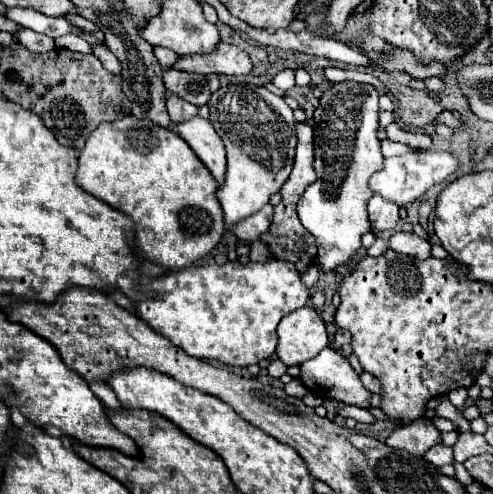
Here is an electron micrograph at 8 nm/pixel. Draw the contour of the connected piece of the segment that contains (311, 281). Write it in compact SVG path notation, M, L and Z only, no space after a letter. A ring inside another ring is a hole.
M317 263L312 264L312 266L310 266L310 268L301 275L302 283L310 289L317 283L319 273L319 265Z

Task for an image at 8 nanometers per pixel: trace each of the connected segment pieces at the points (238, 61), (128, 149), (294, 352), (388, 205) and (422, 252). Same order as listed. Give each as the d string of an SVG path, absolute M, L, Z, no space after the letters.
M220 42L216 46L216 50L212 50L210 54L186 54L180 56L174 66L170 66L174 70L182 70L182 72L196 72L196 74L248 74L252 70L252 62L248 58L248 54L232 44L224 44Z
M124 116L114 122L102 122L96 130L90 132L86 146L78 156L78 174L76 182L100 198L102 202L118 208L128 214L136 224L136 248L150 260L160 262L168 270L180 270L194 260L206 256L224 234L224 212L216 198L216 180L202 160L190 150L188 142L180 138L174 130L162 128L148 118Z
M302 306L278 324L276 354L286 366L300 366L328 344L328 332L314 308Z
M374 194L370 204L368 204L368 214L370 214L370 222L376 230L394 230L400 222L400 206L396 202L384 200L382 196Z
M394 232L394 236L390 238L390 248L398 254L406 254L418 260L430 258L430 242L422 240L414 232Z

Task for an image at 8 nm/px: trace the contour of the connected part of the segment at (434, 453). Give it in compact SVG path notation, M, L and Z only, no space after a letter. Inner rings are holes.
M434 446L434 448L430 448L426 454L424 454L424 458L428 460L428 462L432 462L434 466L444 466L444 464L452 464L454 462L454 458L452 458L452 448L450 446Z

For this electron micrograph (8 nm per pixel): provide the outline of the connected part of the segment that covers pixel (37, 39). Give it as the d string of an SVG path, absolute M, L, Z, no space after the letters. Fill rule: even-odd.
M20 28L20 30L16 32L16 38L18 38L18 42L20 42L24 48L28 48L30 52L36 52L36 54L50 52L50 50L56 48L56 46L54 46L54 40L52 40L50 36L38 34L38 32L28 30L28 28Z

